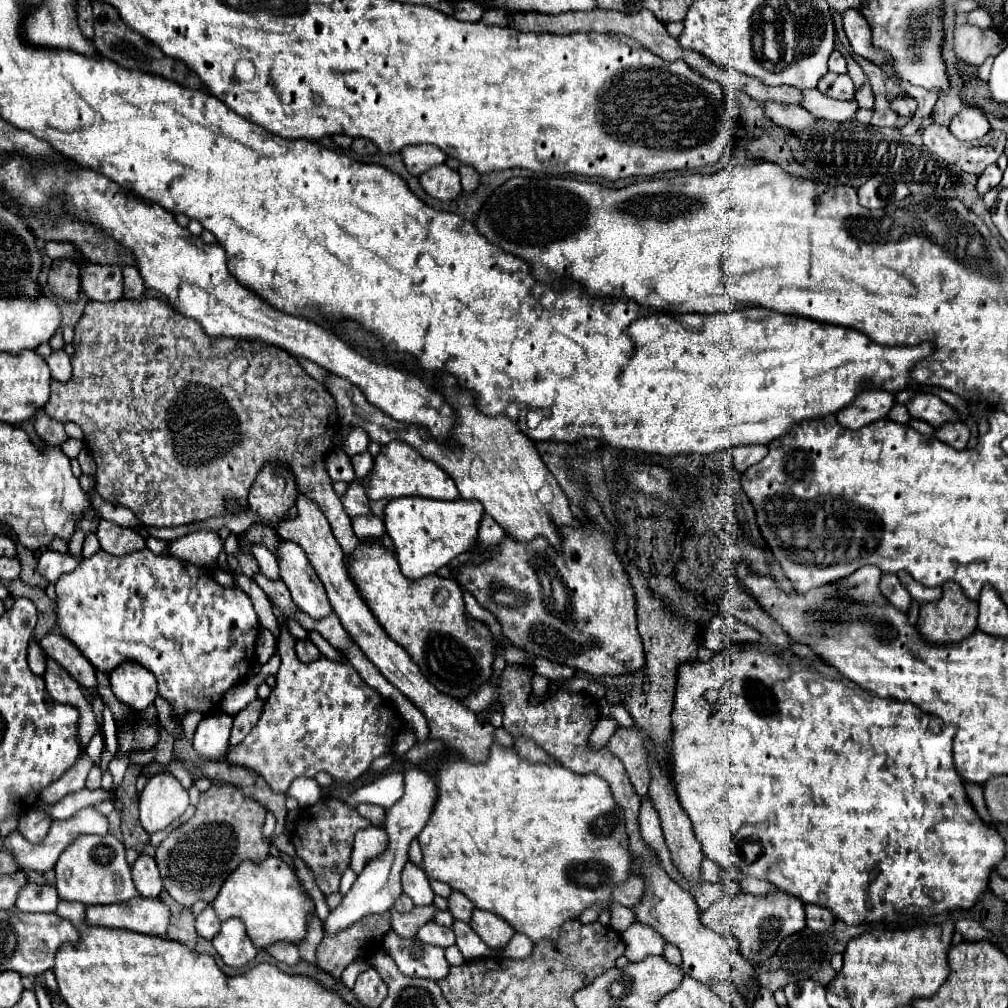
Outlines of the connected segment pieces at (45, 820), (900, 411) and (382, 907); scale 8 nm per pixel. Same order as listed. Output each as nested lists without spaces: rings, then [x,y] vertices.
[[[28,811],[20,817],[20,825],[18,831],[22,837],[26,837],[30,843],[40,843],[46,833],[48,833],[48,825],[52,823],[52,819],[46,813],[36,813],[36,811]]]
[[[895,404],[887,418],[900,424],[908,424],[911,420],[908,410],[902,404]]]
[[[408,767],[408,769],[404,769],[404,777],[408,781],[404,797],[398,803],[394,803],[392,807],[388,807],[386,815],[384,815],[382,829],[388,835],[388,847],[384,849],[384,853],[380,853],[378,857],[368,861],[368,865],[358,875],[358,879],[352,885],[352,889],[344,895],[342,903],[334,911],[330,911],[328,919],[324,921],[324,929],[328,933],[338,933],[338,931],[346,929],[348,925],[352,925],[352,921],[358,921],[358,919],[362,919],[366,915],[390,911],[394,901],[402,893],[400,873],[402,873],[402,869],[404,869],[404,865],[408,861],[410,841],[416,839],[420,829],[426,825],[426,821],[428,821],[428,817],[430,817],[430,813],[434,809],[434,801],[436,801],[436,789],[434,789],[436,783],[426,771],[420,771],[418,767]]]

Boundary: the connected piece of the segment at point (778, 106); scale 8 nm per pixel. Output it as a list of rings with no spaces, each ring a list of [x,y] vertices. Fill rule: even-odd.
[[[766,101],[766,103],[762,103],[762,107],[764,107],[764,115],[770,121],[774,121],[776,125],[780,125],[788,131],[806,129],[808,125],[814,125],[814,121],[816,121],[806,109],[800,109],[800,105],[784,105],[784,103]]]

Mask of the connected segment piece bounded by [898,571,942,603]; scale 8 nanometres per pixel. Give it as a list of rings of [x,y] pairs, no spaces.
[[[900,571],[898,573],[898,579],[908,589],[908,593],[912,595],[912,599],[916,599],[918,603],[938,601],[942,597],[942,589],[940,587],[924,587],[916,579],[912,579],[912,575],[908,571]]]

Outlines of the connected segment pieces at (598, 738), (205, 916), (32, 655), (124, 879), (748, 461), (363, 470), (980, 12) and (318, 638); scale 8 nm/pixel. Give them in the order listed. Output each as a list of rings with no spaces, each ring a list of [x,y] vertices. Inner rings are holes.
[[[601,718],[590,735],[590,747],[596,750],[604,747],[617,728],[618,724],[613,719]]]
[[[208,905],[196,919],[196,931],[204,939],[212,939],[220,931],[220,919],[216,917],[212,905]]]
[[[32,639],[30,645],[28,645],[28,665],[30,665],[30,671],[34,675],[44,675],[46,671],[46,657],[44,657],[44,651],[40,649],[40,645]]]
[[[114,835],[78,837],[56,863],[56,891],[64,901],[80,901],[84,905],[118,903],[138,897],[130,877],[130,865],[124,857],[124,845]],[[126,865],[126,867],[124,867]]]
[[[742,445],[742,447],[732,449],[736,471],[738,473],[744,473],[748,467],[756,465],[766,453],[768,453],[768,447],[766,445]]]
[[[366,451],[362,455],[354,455],[352,459],[352,467],[354,467],[354,473],[356,473],[356,479],[364,479],[368,475],[368,471],[372,469],[374,461],[372,461],[372,455]]]
[[[976,9],[976,11],[968,13],[968,23],[976,25],[976,27],[982,27],[982,29],[988,29],[992,25],[992,15],[986,13],[984,9]]]
[[[308,631],[308,638],[312,641],[319,649],[319,651],[331,660],[341,660],[341,654],[336,651],[319,633],[314,631]]]

